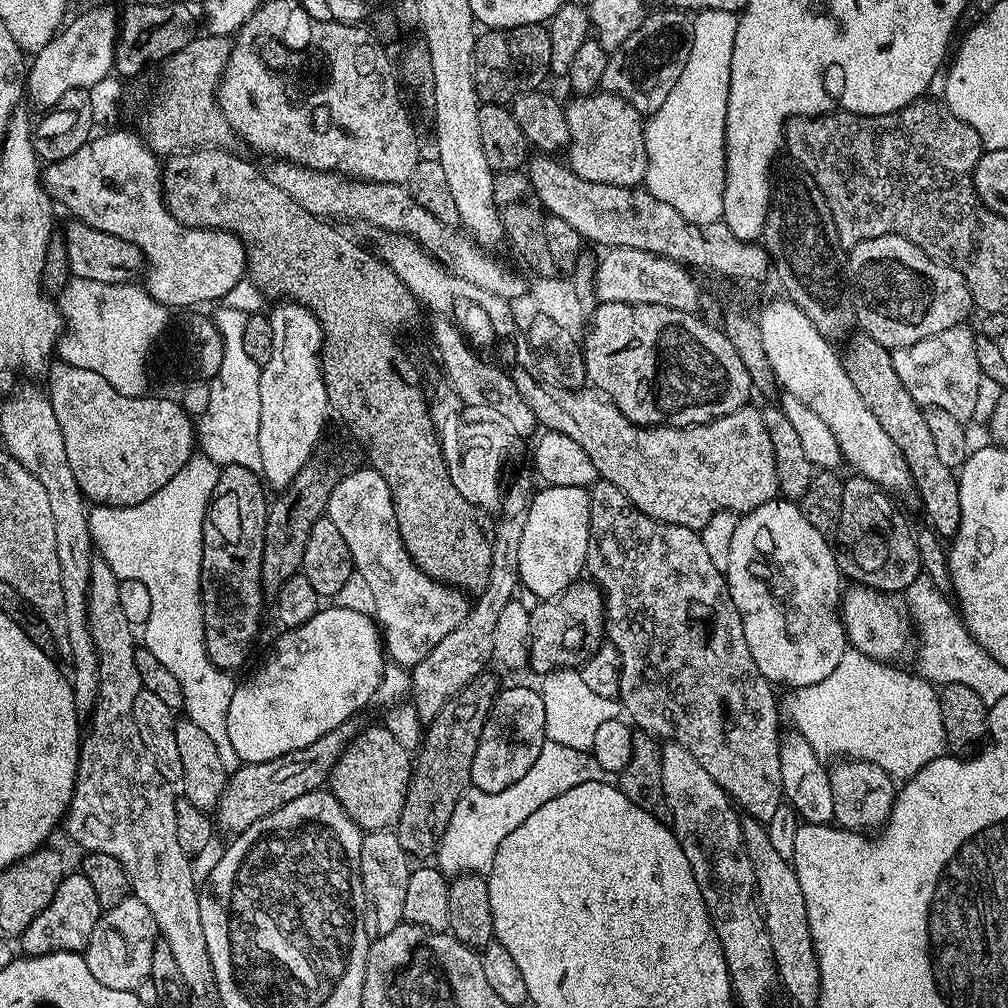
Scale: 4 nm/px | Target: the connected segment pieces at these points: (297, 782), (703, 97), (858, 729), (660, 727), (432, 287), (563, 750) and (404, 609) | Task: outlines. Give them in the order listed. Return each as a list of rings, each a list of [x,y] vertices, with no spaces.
[[[355,719],[347,720],[342,726],[330,730],[330,734],[322,734],[318,742],[302,746],[302,750],[282,754],[270,762],[241,763],[229,775],[228,783],[224,785],[224,792],[214,809],[214,820],[219,831],[221,828],[231,834],[242,833],[263,816],[269,816],[274,810],[286,806],[286,802],[294,802],[294,798],[302,798],[302,794],[321,791],[327,785],[328,776],[334,770],[338,758],[356,737],[356,723]]]
[[[700,10],[692,16],[692,45],[690,58],[674,82],[674,90],[666,94],[666,102],[647,117],[644,124],[646,142],[646,174],[643,187],[654,198],[674,206],[682,218],[695,224],[713,224],[724,215],[724,131],[726,130],[726,102],[730,94],[730,58],[734,50],[734,34],[738,30],[735,12]]]
[[[849,647],[848,651],[842,654],[842,662],[838,662],[838,667],[829,674],[828,677],[822,678],[822,682],[818,682],[814,686],[802,686],[801,688],[793,688],[791,691],[787,693],[788,697],[783,697],[782,700],[782,708],[783,711],[786,713],[787,719],[788,716],[792,719],[792,728],[795,729],[797,733],[799,733],[802,738],[806,740],[813,747],[813,750],[817,753],[817,755],[821,758],[828,758],[828,756],[836,756],[835,758],[847,758],[850,760],[865,760],[866,762],[870,762],[874,766],[878,766],[882,770],[886,770],[886,774],[890,774],[892,779],[897,782],[903,782],[908,780],[914,774],[918,774],[918,770],[922,770],[922,766],[926,766],[930,762],[934,762],[934,758],[938,758],[939,756],[945,755],[946,749],[949,747],[948,739],[946,738],[946,730],[942,726],[942,706],[940,705],[940,694],[939,691],[930,683],[929,680],[924,679],[923,676],[917,674],[915,671],[909,670],[909,672],[903,672],[902,669],[896,668],[900,666],[893,666],[891,663],[885,662],[883,660],[875,660],[874,658],[870,658],[866,654],[862,654],[857,650],[857,648]]]
[[[598,479],[591,486],[590,491],[592,505],[590,506],[590,538],[588,539],[586,572],[600,587],[600,591],[604,593],[604,630],[607,643],[617,648],[617,657],[620,663],[618,700],[627,719],[641,733],[651,734],[664,742],[686,746],[686,750],[690,750],[690,754],[694,754],[694,758],[698,758],[702,770],[706,770],[706,774],[710,774],[710,778],[714,778],[714,782],[718,782],[718,786],[728,795],[728,799],[741,813],[751,819],[767,822],[774,817],[774,812],[782,805],[781,788],[783,782],[782,770],[779,766],[779,750],[782,739],[780,716],[782,720],[782,712],[778,707],[778,696],[776,700],[777,689],[764,677],[762,670],[758,670],[758,666],[754,666],[754,654],[750,654],[750,646],[746,646],[744,623],[740,617],[738,606],[734,606],[734,598],[730,598],[725,573],[720,572],[710,562],[699,531],[678,528],[674,524],[664,524],[660,520],[642,514],[642,510],[634,507],[630,498],[626,498],[626,494],[622,494],[622,490],[618,490],[618,486],[614,486],[611,480]]]
[[[399,234],[385,235],[384,239],[376,249],[376,254],[385,265],[394,273],[397,281],[405,288],[410,290],[413,297],[436,311],[436,314],[448,314],[457,302],[458,298],[468,298],[479,304],[490,316],[490,320],[497,326],[503,326],[512,316],[511,303],[490,291],[484,291],[480,287],[474,287],[465,280],[458,280],[444,265],[433,259],[431,255],[408,236]]]
[[[545,739],[542,750],[538,754],[538,762],[514,782],[514,786],[506,786],[501,792],[487,792],[469,786],[454,806],[449,824],[440,838],[434,851],[434,864],[445,876],[467,876],[475,874],[487,877],[494,866],[494,854],[498,854],[498,846],[506,834],[518,830],[534,810],[546,806],[550,798],[558,798],[558,794],[566,794],[566,790],[574,790],[574,786],[582,786],[582,782],[605,782],[610,774],[595,760],[591,751],[573,750],[571,746],[558,746],[558,742]]]
[[[371,466],[363,467],[357,467],[349,472],[346,478],[338,482],[338,486],[334,486],[330,501],[330,515],[334,526],[338,526],[338,531],[342,533],[346,546],[350,546],[355,571],[366,578],[367,585],[374,592],[377,607],[374,619],[382,633],[385,649],[389,653],[412,652],[408,656],[408,664],[413,666],[422,662],[428,652],[434,649],[436,643],[441,642],[446,634],[466,619],[470,600],[460,589],[453,588],[450,584],[441,584],[439,580],[431,580],[412,561],[402,542],[402,534],[398,530],[398,518],[394,514],[394,502],[390,494],[390,486],[386,486],[386,478],[382,478],[382,474],[375,472]]]

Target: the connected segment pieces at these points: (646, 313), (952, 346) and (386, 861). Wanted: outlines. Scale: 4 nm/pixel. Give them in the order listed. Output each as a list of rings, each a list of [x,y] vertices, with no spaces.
[[[606,302],[605,304],[597,303],[595,305],[596,313],[591,313],[590,323],[582,336],[582,345],[585,358],[585,374],[587,383],[595,391],[603,394],[619,412],[626,417],[631,424],[638,424],[645,428],[659,428],[667,426],[670,428],[683,428],[685,424],[705,424],[711,420],[722,418],[734,410],[745,407],[749,403],[748,395],[753,395],[750,374],[747,373],[745,366],[742,364],[742,358],[738,356],[735,347],[726,338],[726,334],[721,332],[719,327],[711,328],[704,320],[699,320],[699,315],[682,310],[674,310],[670,306],[660,306],[654,304],[627,304],[626,302]]]
[[[964,322],[955,324],[950,326],[950,330],[942,330],[942,334],[930,334],[930,338],[922,338],[922,342],[914,342],[908,348],[891,349],[898,382],[906,386],[910,398],[914,398],[914,402],[918,402],[925,410],[941,408],[946,410],[946,414],[954,414],[961,422],[973,419],[982,377],[976,357],[978,336],[967,326]]]
[[[381,830],[364,836],[360,847],[360,877],[364,891],[364,929],[369,941],[390,934],[404,920],[406,882],[410,882],[410,856],[404,852],[395,831]]]

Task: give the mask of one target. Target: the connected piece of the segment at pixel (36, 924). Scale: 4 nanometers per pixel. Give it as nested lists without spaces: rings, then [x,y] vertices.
[[[69,871],[64,881],[54,890],[54,898],[50,898],[50,906],[26,926],[26,930],[18,937],[18,948],[24,956],[45,956],[51,952],[83,953],[90,942],[90,934],[100,920],[102,909],[98,902],[98,894],[94,894],[94,886],[84,877],[83,871]]]

